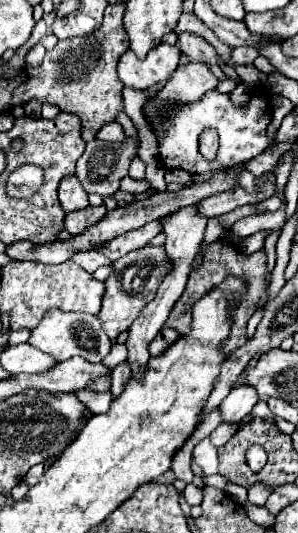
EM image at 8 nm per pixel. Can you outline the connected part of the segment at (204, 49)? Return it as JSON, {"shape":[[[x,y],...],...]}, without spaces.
{"shape":[[[181,34],[177,40],[177,46],[179,46],[181,54],[189,58],[189,62],[209,64],[209,68],[213,68],[213,74],[219,80],[225,80],[225,72],[217,64],[217,52],[207,40],[203,40],[201,36],[195,36],[195,34]]]}

